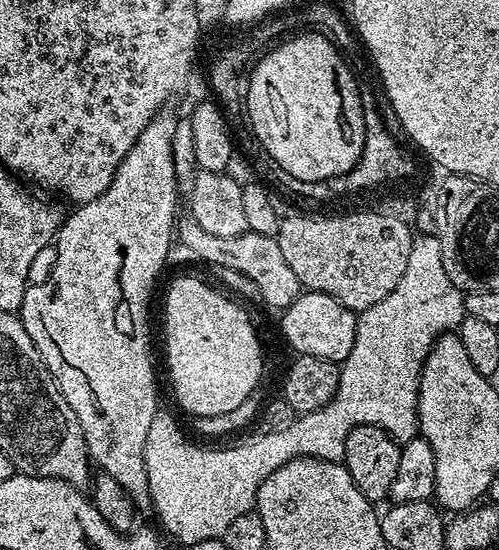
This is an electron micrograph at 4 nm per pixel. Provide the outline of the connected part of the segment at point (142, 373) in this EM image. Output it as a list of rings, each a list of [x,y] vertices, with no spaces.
[[[160,112],[155,115],[153,120],[149,120],[145,132],[141,132],[141,136],[137,136],[137,144],[133,144],[133,148],[129,148],[125,160],[121,160],[109,188],[105,188],[105,192],[101,192],[101,196],[97,196],[97,200],[89,200],[76,205],[72,209],[75,211],[68,218],[66,215],[62,219],[59,233],[53,242],[55,263],[52,264],[51,271],[48,272],[44,282],[32,281],[28,285],[23,303],[17,311],[20,320],[25,324],[25,332],[29,332],[29,340],[33,340],[37,352],[41,352],[41,360],[49,368],[53,380],[59,385],[61,396],[65,396],[69,408],[73,408],[73,412],[81,424],[81,432],[87,445],[90,461],[102,473],[113,476],[113,480],[117,480],[117,484],[121,484],[121,488],[125,488],[125,492],[133,500],[136,511],[139,512],[152,509],[149,476],[145,472],[145,436],[149,436],[149,424],[153,424],[153,416],[161,408],[159,390],[155,387],[155,366],[151,363],[151,322],[147,319],[147,313],[151,310],[151,289],[155,286],[155,277],[162,272],[163,265],[167,262],[167,253],[171,250],[171,238],[173,242],[177,234],[175,205],[179,202],[179,189],[181,189],[179,178],[175,175],[173,148],[171,147],[177,118],[176,115],[167,113]]]

